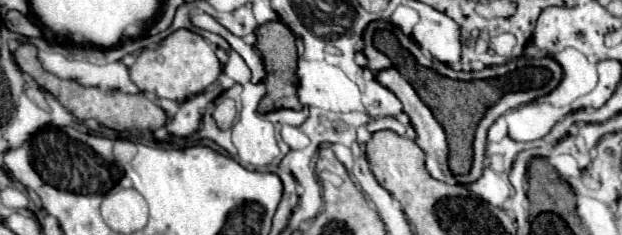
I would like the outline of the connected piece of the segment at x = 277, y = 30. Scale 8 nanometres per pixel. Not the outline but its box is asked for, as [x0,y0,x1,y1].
[255,21,301,113]

